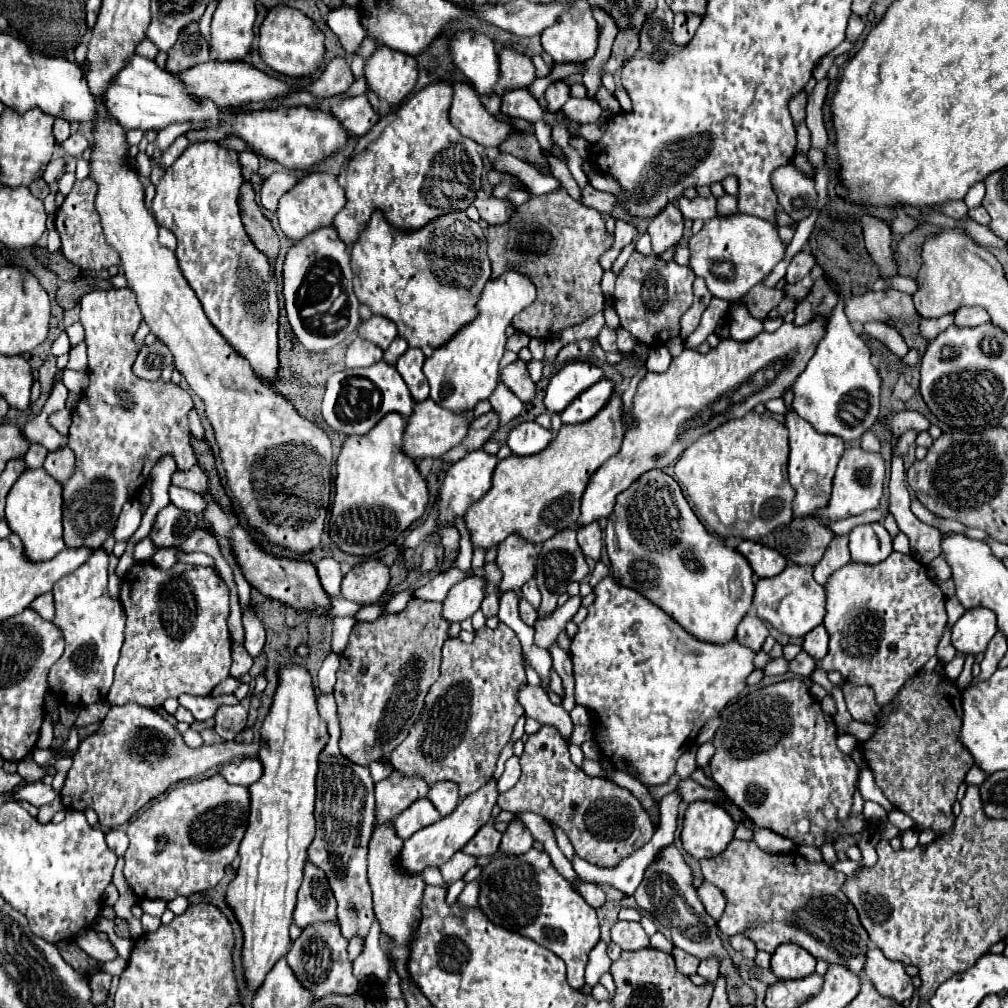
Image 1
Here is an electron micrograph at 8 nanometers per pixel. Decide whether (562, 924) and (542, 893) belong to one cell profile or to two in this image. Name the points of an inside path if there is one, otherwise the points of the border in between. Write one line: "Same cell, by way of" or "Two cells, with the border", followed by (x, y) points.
Same cell, by way of (563, 898)

